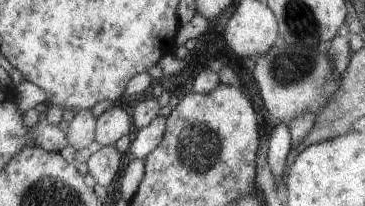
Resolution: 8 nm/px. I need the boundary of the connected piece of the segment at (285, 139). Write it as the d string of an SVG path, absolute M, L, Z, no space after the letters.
M280 123L272 129L268 139L267 161L276 183L282 183L281 178L286 173L288 165L286 158L292 149L292 139L287 123Z

